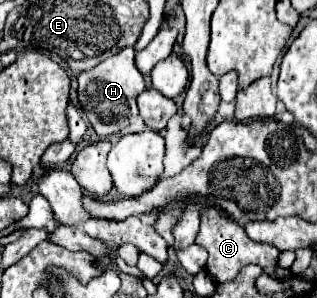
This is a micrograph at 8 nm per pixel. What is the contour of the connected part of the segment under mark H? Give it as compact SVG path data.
M124 48L118 54L106 58L92 70L78 74L78 98L80 106L86 112L90 126L102 138L120 134L128 128L130 116L138 114L136 96L146 88L142 74L134 64L134 48Z

